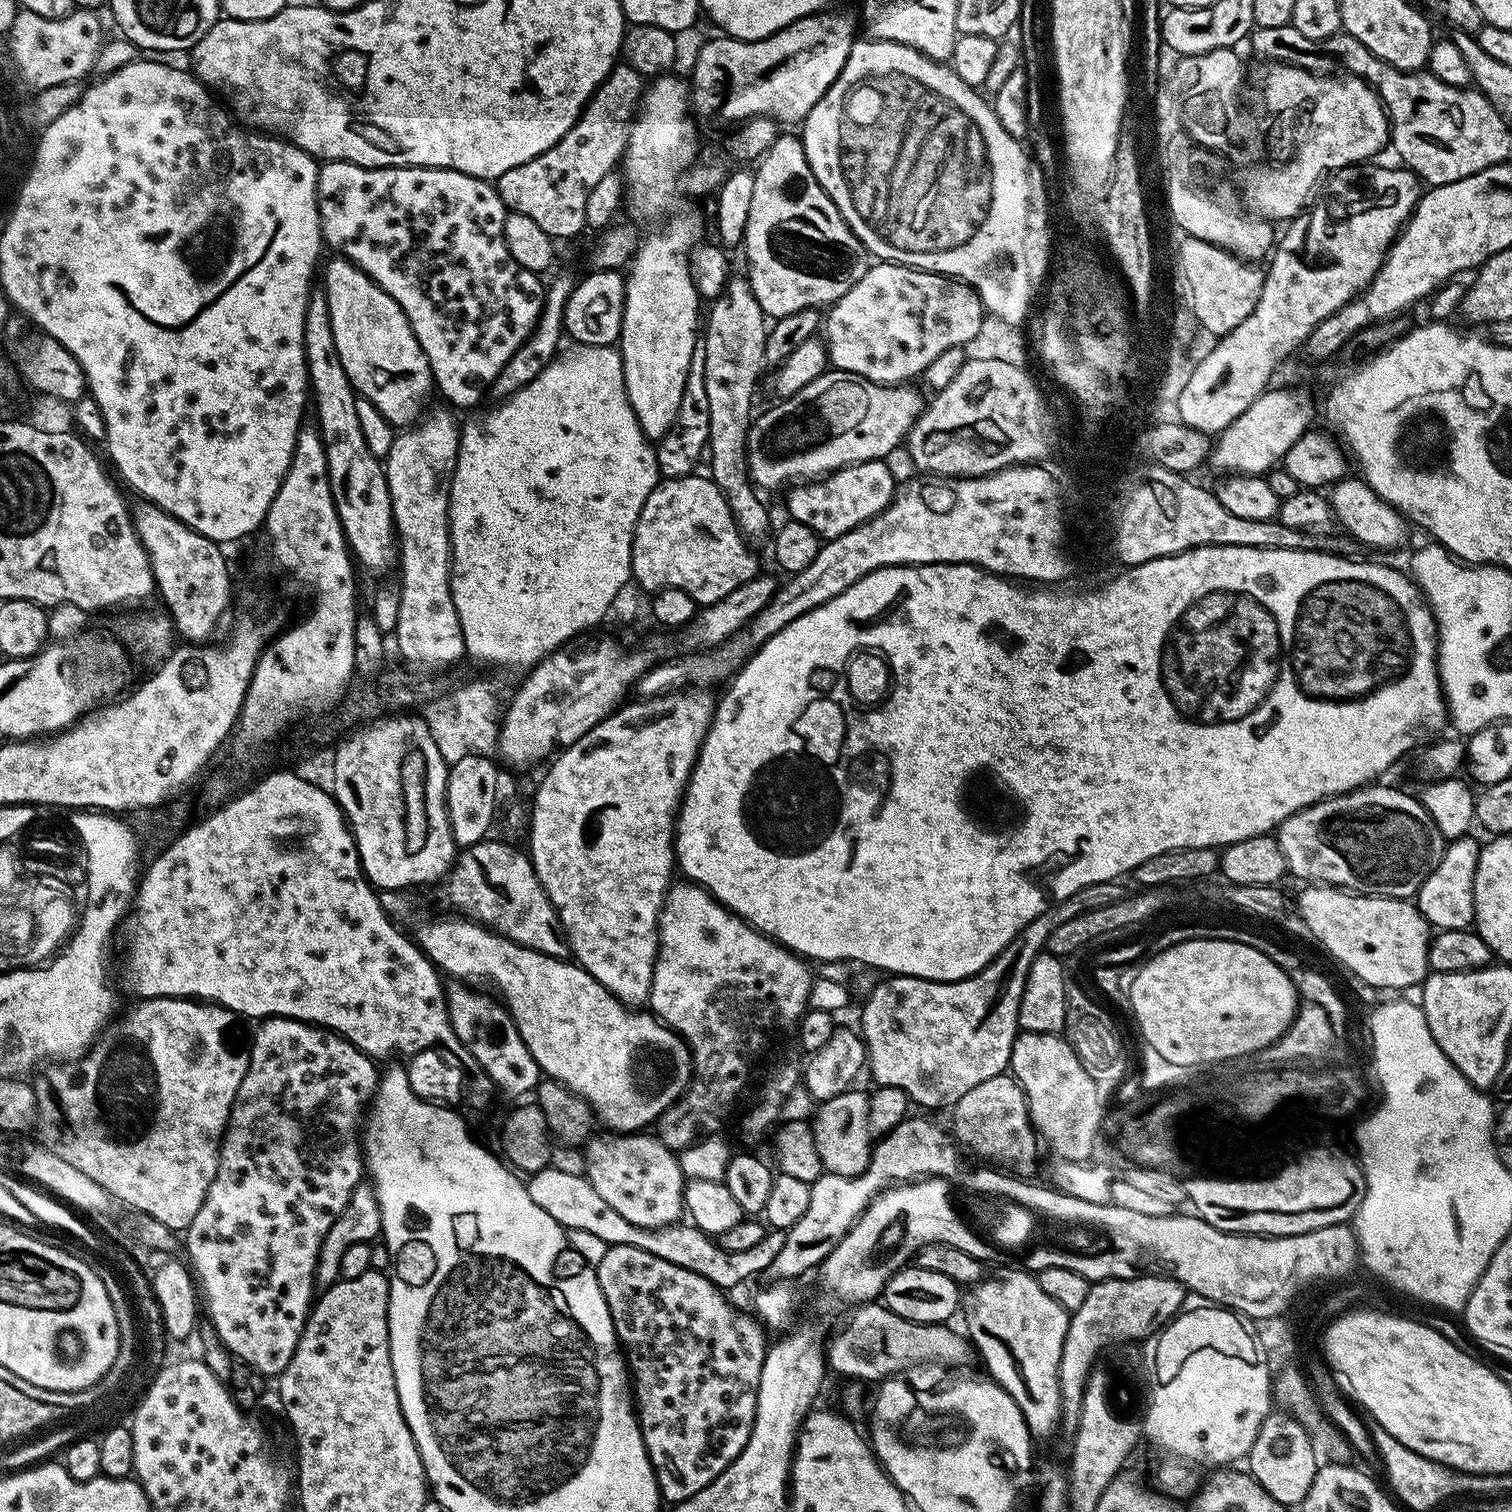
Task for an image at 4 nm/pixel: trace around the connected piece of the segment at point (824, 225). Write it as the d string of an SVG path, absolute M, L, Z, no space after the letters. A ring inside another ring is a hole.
M780 134L760 157L754 168L754 194L751 195L749 218L746 220L742 241L744 256L748 259L746 279L762 306L765 317L789 316L798 310L823 309L836 303L870 266L870 253L852 233L850 226L838 214L838 206L830 202L826 190L818 186L810 162L806 162L806 150L799 135Z

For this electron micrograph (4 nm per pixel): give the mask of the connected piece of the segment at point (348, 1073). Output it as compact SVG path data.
M270 1016L259 1021L260 1028L250 1040L252 1053L246 1070L246 1078L242 1078L238 1103L234 1109L234 1123L230 1135L225 1139L220 1154L220 1165L216 1177L210 1182L206 1198L194 1214L192 1224L186 1229L188 1236L187 1263L198 1285L202 1297L202 1308L208 1311L208 1320L212 1323L215 1339L223 1344L228 1353L241 1365L247 1366L261 1377L279 1377L281 1372L290 1366L290 1358L294 1358L294 1350L304 1332L304 1326L312 1311L314 1303L314 1281L316 1279L316 1263L320 1261L322 1242L326 1234L330 1234L330 1226L346 1210L346 1202L350 1202L350 1194L366 1176L366 1144L360 1141L360 1127L364 1124L364 1107L373 1103L378 1083L377 1065L371 1056L360 1052L345 1036L330 1032L314 1024L305 1024L302 1020L291 1020L285 1016Z

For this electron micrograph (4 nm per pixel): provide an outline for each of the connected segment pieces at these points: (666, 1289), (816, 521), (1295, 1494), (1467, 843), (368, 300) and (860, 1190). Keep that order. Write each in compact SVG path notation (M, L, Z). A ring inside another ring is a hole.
M613 1244L606 1250L606 1258L595 1264L596 1277L602 1286L602 1294L606 1298L606 1306L612 1315L612 1325L616 1328L616 1338L623 1355L626 1357L626 1367L630 1373L630 1384L634 1389L634 1404L638 1409L640 1433L644 1439L644 1445L648 1451L648 1457L652 1463L652 1469L656 1472L656 1485L660 1487L660 1495L665 1501L679 1502L698 1494L706 1486L726 1470L742 1454L746 1442L752 1433L754 1426L754 1414L756 1413L756 1391L764 1365L764 1354L768 1350L769 1341L764 1340L766 1328L755 1315L747 1316L739 1312L721 1289L715 1288L704 1276L693 1272L684 1272L682 1266L674 1266L674 1262L666 1262L654 1254L650 1254L641 1248L626 1246L625 1244Z
M867 460L861 464L851 464L815 482L793 487L787 493L788 513L791 519L810 526L821 541L833 540L860 524L873 520L896 493L898 480L892 477L884 460Z
M1276 1410L1262 1422L1258 1438L1254 1438L1254 1446L1246 1457L1246 1468L1264 1487L1266 1494L1270 1494L1280 1504L1298 1506L1306 1494L1310 1494L1310 1482L1314 1482L1318 1467L1315 1451L1317 1449L1307 1427L1295 1415Z
M1465 834L1453 839L1440 855L1440 861L1435 870L1426 878L1414 897L1414 903L1424 915L1429 925L1436 930L1458 930L1468 928L1476 919L1476 910L1472 907L1472 891L1476 877L1476 858L1478 844L1471 840L1471 835Z
M332 258L328 265L323 265L324 281L322 287L328 293L330 306L330 326L334 330L334 346L338 350L338 358L342 358L342 370L346 370L346 378L350 378L353 388L363 399L374 402L378 410L394 426L411 426L421 419L425 411L424 403L428 395L433 395L434 381L428 365L426 354L414 338L414 330L398 302L386 290L382 290L361 268L354 267L343 258Z
M913 1119L899 1134L889 1135L892 1136L889 1140L884 1140L881 1144L879 1141L871 1163L868 1164L867 1170L862 1174L843 1176L828 1170L811 1184L810 1206L806 1210L806 1214L802 1214L802 1218L798 1218L798 1222L794 1222L794 1226L787 1229L786 1242L782 1246L781 1252L778 1253L778 1258L774 1258L774 1262L770 1262L768 1267L766 1276L769 1281L792 1282L795 1281L795 1276L804 1276L811 1268L812 1271L819 1269L820 1263L831 1254L834 1246L838 1246L838 1242L842 1242L844 1235L855 1226L857 1218L867 1210L873 1198L879 1196L885 1188L895 1186L901 1182L911 1182L925 1178L948 1178L953 1175L951 1172L960 1164L960 1152L956 1149L951 1134L946 1129L931 1124L928 1120L920 1119Z

